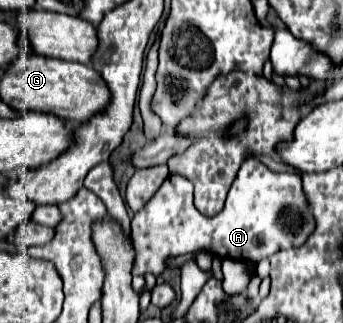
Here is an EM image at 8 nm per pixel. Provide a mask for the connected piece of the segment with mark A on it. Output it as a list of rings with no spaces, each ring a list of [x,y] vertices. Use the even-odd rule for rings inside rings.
[[[257,158],[241,164],[239,174],[229,190],[225,208],[205,218],[194,206],[193,186],[181,176],[169,176],[157,194],[131,220],[133,230],[133,276],[153,272],[159,276],[165,270],[165,258],[181,256],[197,250],[209,250],[219,258],[259,262],[281,248],[299,246],[313,232],[311,208],[301,190],[299,174],[271,172]]]

